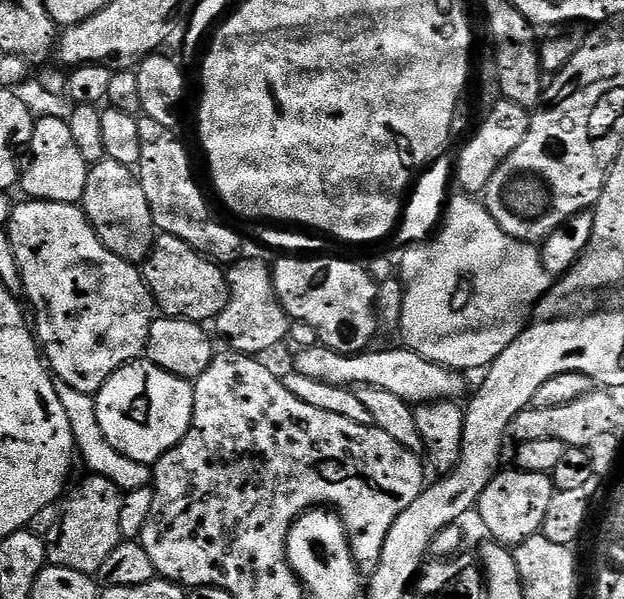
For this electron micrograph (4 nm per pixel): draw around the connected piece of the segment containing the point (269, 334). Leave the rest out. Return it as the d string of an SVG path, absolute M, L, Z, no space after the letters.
M241 258L227 269L226 275L228 301L222 314L214 321L214 327L228 343L225 345L244 356L259 357L260 352L268 352L278 347L283 340L287 341L290 336L290 318L276 297L269 261Z

